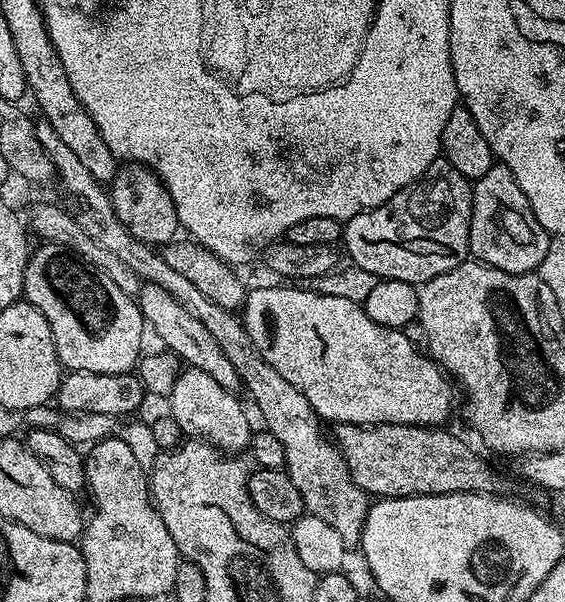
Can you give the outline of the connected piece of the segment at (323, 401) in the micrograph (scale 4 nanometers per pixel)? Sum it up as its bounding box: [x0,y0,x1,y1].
[245,284,454,428]

